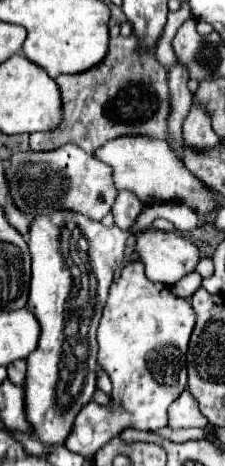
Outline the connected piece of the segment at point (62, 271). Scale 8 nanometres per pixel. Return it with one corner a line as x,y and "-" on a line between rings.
180,202
146,206
130,230
102,226
84,214
54,212
38,216
30,224
28,246
32,256
32,282
28,308
38,318
42,334
38,350
28,356
26,376
26,416
34,436
42,442
64,444
76,414
92,400
96,390
96,328
108,298
108,288
122,264
124,244
130,234
148,230
156,218
170,220
178,230
188,232
198,226
198,214

